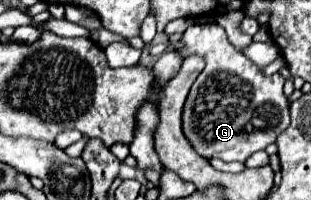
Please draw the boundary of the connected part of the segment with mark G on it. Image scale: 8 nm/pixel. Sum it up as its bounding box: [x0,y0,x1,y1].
[181,23,289,161]

